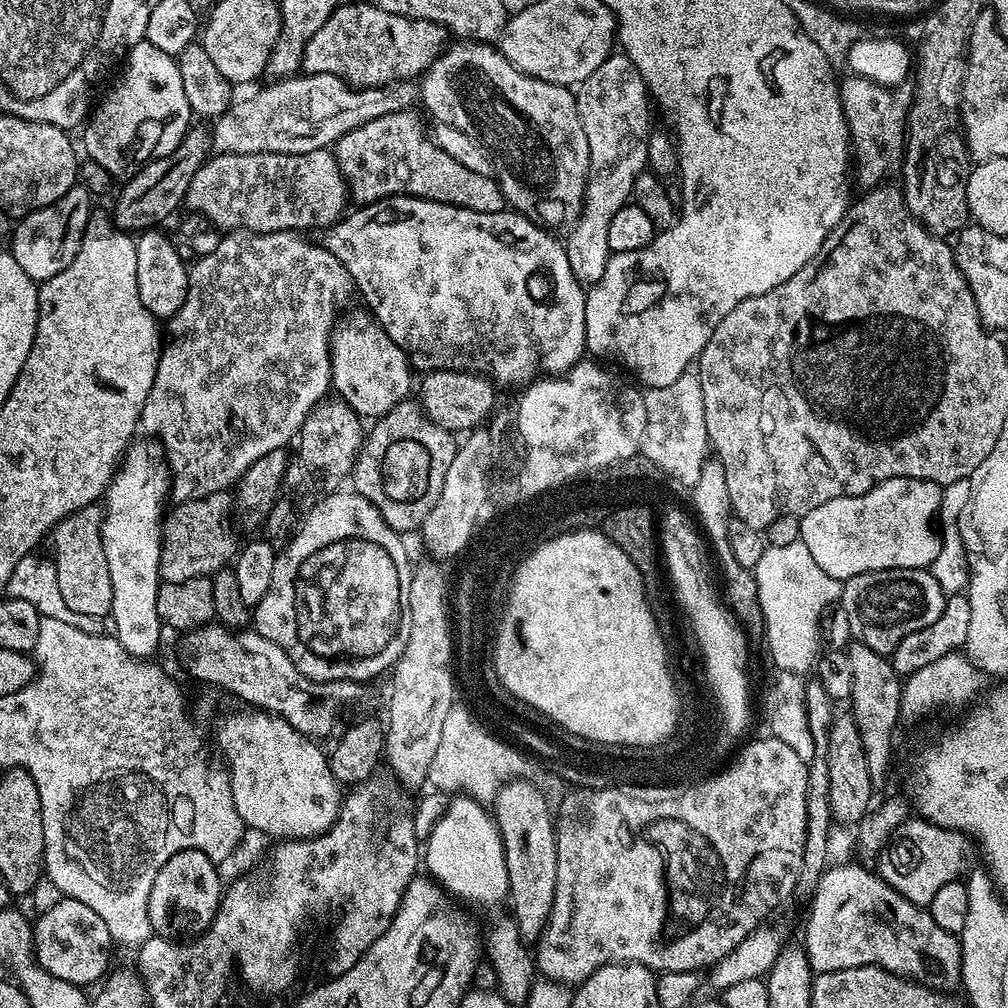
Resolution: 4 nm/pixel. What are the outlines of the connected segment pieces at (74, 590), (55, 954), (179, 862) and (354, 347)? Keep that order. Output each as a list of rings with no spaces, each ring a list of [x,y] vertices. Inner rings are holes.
[[[65,522],[59,529],[60,532],[52,532],[52,542],[56,552],[54,563],[58,570],[58,590],[61,591],[66,606],[86,617],[107,617],[112,611],[113,586],[106,558],[100,554],[100,549],[104,546],[98,546],[96,536],[72,536],[72,528],[66,526]]]
[[[65,898],[58,902],[58,906],[35,917],[34,947],[37,964],[54,974],[54,978],[89,986],[109,971],[108,959],[112,956],[114,941],[110,930],[106,930],[106,922],[102,922],[102,918],[98,918],[90,906]]]
[[[191,848],[174,854],[158,870],[158,878],[154,878],[154,890],[150,890],[150,906],[148,917],[152,923],[153,933],[169,938],[184,934],[203,934],[212,925],[216,911],[220,909],[222,883],[216,873],[217,865],[206,854]]]
[[[361,310],[361,312],[352,312],[347,316],[347,314],[341,315],[336,321],[335,328],[332,331],[331,336],[331,357],[332,357],[332,381],[331,387],[334,389],[335,395],[349,404],[353,410],[356,411],[357,416],[361,418],[367,418],[367,416],[372,416],[371,418],[379,418],[385,416],[390,410],[394,410],[394,406],[398,406],[403,400],[409,399],[411,390],[414,388],[414,380],[412,384],[412,375],[414,375],[414,369],[409,361],[408,355],[400,349],[396,343],[390,338],[390,334],[386,334],[386,330],[382,330],[382,326],[375,320],[371,314],[367,311]]]

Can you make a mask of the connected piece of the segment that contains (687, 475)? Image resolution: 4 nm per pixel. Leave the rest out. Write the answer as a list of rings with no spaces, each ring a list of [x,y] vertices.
[[[689,370],[683,372],[678,378],[678,382],[670,382],[670,386],[665,388],[653,388],[644,392],[644,401],[646,402],[646,433],[649,435],[649,443],[647,444],[648,456],[655,460],[654,466],[659,469],[665,477],[669,479],[677,480],[684,490],[692,490],[695,485],[702,478],[703,466],[710,459],[710,445],[708,442],[708,435],[706,434],[706,414],[702,410],[702,382],[699,375],[695,371]]]

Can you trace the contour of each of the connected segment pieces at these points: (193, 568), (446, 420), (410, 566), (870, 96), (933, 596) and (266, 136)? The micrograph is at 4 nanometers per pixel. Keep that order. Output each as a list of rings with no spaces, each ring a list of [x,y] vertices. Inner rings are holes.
[[[228,490],[215,492],[197,500],[173,503],[164,517],[164,545],[160,551],[161,581],[177,584],[199,576],[211,578],[221,568],[229,567],[238,552],[236,532],[227,520],[228,515],[232,516],[233,512],[234,496]]]
[[[442,368],[435,372],[427,373],[423,377],[424,381],[419,381],[418,392],[420,388],[420,396],[418,395],[418,403],[428,417],[431,418],[438,426],[442,426],[446,431],[453,434],[468,434],[473,430],[481,427],[497,411],[496,392],[497,385],[493,384],[486,376],[482,376],[477,372],[465,372],[455,368]]]
[[[333,490],[330,498],[322,498],[317,500],[313,509],[307,512],[299,522],[300,529],[296,532],[296,537],[288,544],[288,549],[283,549],[282,555],[277,559],[276,568],[278,570],[290,570],[290,578],[296,576],[296,580],[306,580],[304,578],[304,568],[306,564],[316,558],[320,550],[328,548],[330,544],[340,542],[340,538],[344,536],[360,536],[366,540],[374,540],[378,542],[382,548],[386,548],[386,552],[390,552],[400,568],[400,576],[402,576],[402,594],[404,599],[409,598],[409,589],[414,569],[414,560],[408,557],[408,548],[404,545],[405,537],[399,532],[395,532],[391,526],[382,518],[382,514],[378,514],[376,507],[366,498],[362,498],[354,490],[348,492],[340,492]]]
[[[853,74],[846,75],[844,80],[839,81],[840,85],[840,101],[844,107],[844,113],[846,114],[846,122],[848,123],[848,129],[852,135],[852,154],[854,157],[854,180],[857,185],[861,184],[861,189],[871,190],[877,186],[883,185],[885,182],[893,179],[892,175],[899,173],[902,168],[902,161],[904,159],[904,145],[906,143],[906,125],[909,123],[910,115],[908,116],[908,100],[903,96],[902,91],[893,90],[891,87],[884,87],[876,81],[870,81],[866,77],[855,76]]]
[[[891,568],[858,574],[843,581],[842,605],[848,615],[847,627],[853,626],[898,626],[906,628],[906,635],[937,622],[943,614],[946,593],[927,568]]]
[[[296,74],[269,83],[270,86],[258,91],[246,100],[237,99],[214,120],[210,129],[211,151],[226,154],[286,153],[302,154],[335,145],[350,130],[373,121],[386,114],[409,111],[417,103],[419,89],[415,81],[397,81],[395,84],[381,85],[379,88],[355,89],[336,75]]]

